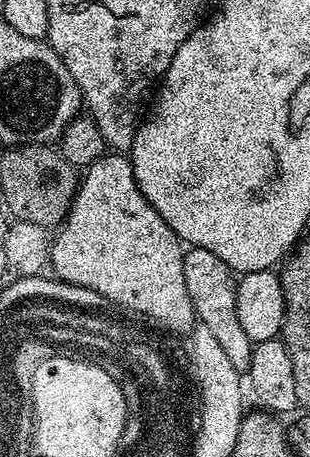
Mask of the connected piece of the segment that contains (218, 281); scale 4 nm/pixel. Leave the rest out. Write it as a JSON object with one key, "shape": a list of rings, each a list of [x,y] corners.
{"shape":[[[187,247],[182,257],[184,262],[184,286],[188,286],[188,298],[192,298],[194,315],[220,341],[220,347],[228,353],[228,359],[236,370],[243,374],[250,371],[250,355],[254,345],[250,343],[248,334],[240,327],[240,318],[236,318],[236,290],[238,280],[233,270],[216,254],[208,254],[208,250]]]}

